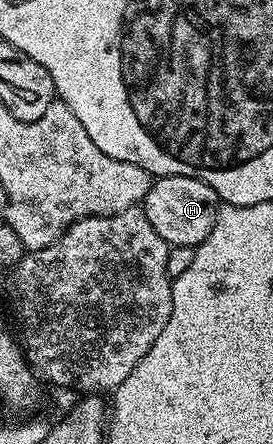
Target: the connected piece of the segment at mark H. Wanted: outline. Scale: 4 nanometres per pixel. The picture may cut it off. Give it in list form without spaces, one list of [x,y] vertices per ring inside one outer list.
[[[164,175],[151,182],[140,206],[148,221],[152,221],[152,229],[156,229],[156,233],[160,233],[160,237],[164,237],[171,247],[197,247],[204,237],[208,237],[208,233],[212,233],[212,225],[216,225],[220,200],[214,187],[203,179],[187,175]]]

